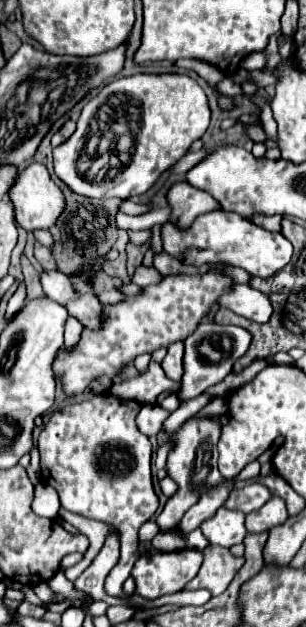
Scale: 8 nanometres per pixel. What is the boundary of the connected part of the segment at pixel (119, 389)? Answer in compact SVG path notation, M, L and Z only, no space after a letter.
M151 361L147 371L139 373L133 379L115 383L111 387L111 393L124 400L134 400L141 404L153 404L154 398L161 394L161 391L167 391L167 389L177 393L179 383L167 379L167 375L163 375L161 365L157 361Z

